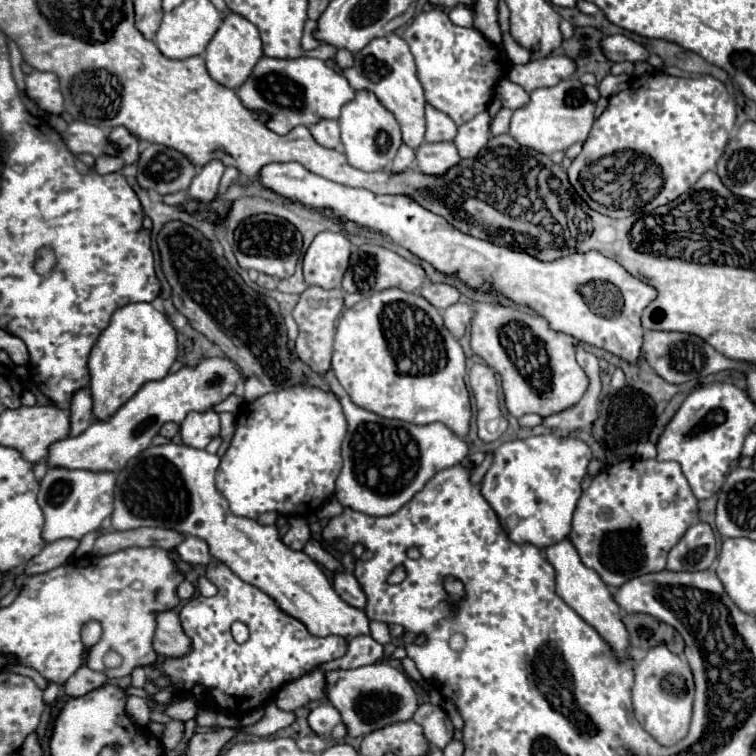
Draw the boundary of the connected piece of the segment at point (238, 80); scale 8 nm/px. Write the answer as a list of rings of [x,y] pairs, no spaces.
[[[229,12],[223,18],[221,28],[217,30],[217,34],[211,38],[207,50],[205,50],[205,62],[207,62],[207,70],[209,76],[219,82],[225,88],[237,90],[241,88],[241,84],[245,84],[245,80],[249,78],[249,72],[253,72],[257,60],[261,60],[263,56],[263,48],[261,48],[261,38],[259,38],[259,30],[245,18]]]

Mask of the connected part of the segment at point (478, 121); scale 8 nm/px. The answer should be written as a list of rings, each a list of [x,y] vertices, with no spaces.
[[[481,112],[477,114],[473,120],[465,122],[463,126],[459,126],[457,138],[455,138],[455,146],[459,150],[461,158],[469,158],[469,156],[477,156],[477,152],[487,144],[489,140],[489,112]]]

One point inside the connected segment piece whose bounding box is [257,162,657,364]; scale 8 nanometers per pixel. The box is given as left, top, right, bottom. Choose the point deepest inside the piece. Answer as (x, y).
(586, 295)

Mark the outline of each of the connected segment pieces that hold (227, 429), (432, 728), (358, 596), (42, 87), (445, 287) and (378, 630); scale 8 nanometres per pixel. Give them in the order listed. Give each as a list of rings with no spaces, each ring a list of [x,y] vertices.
[[[221,412],[219,416],[221,416],[221,440],[223,440],[223,444],[221,444],[217,454],[223,456],[227,446],[229,446],[229,442],[231,442],[231,438],[233,438],[233,432],[235,432],[235,414]]]
[[[421,704],[413,716],[413,720],[423,728],[427,740],[437,746],[437,748],[445,748],[451,738],[453,738],[453,724],[449,720],[449,716],[433,704]]]
[[[341,572],[341,574],[335,574],[335,592],[351,606],[355,608],[363,608],[367,598],[365,598],[365,592],[361,590],[357,578],[349,572]]]
[[[33,72],[25,76],[27,96],[49,114],[63,114],[63,96],[59,90],[59,78],[53,72]]]
[[[427,284],[427,286],[421,288],[421,296],[429,304],[433,304],[435,308],[439,308],[439,310],[445,310],[445,308],[457,304],[459,298],[461,298],[459,290],[453,288],[453,286],[449,286],[449,284]]]
[[[371,622],[371,636],[373,636],[379,644],[389,644],[389,642],[391,642],[389,626],[387,626],[385,622]]]

